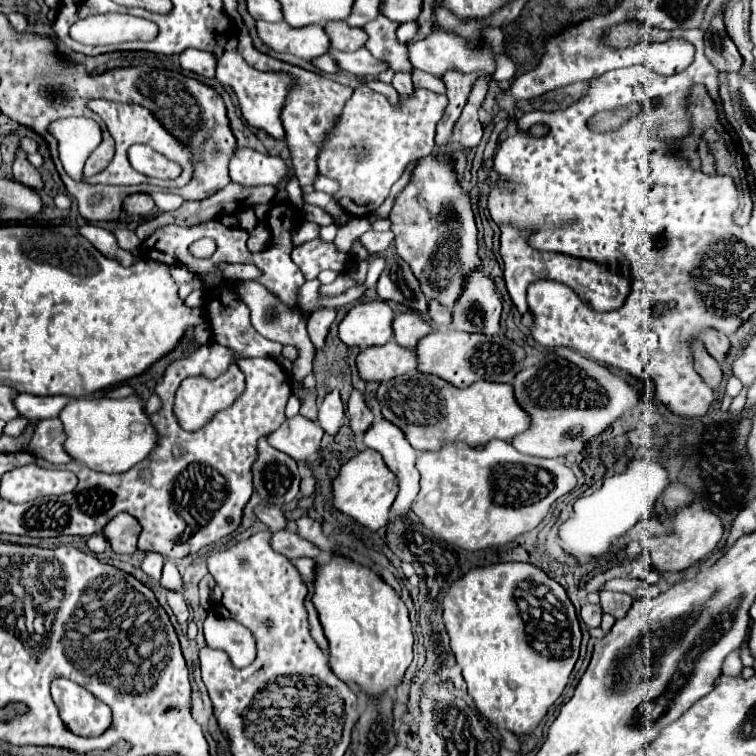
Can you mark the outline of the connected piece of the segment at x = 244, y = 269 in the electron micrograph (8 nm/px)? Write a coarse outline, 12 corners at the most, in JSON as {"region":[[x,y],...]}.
{"region":[[224,265],[230,279],[256,279],[260,271],[252,265]]}

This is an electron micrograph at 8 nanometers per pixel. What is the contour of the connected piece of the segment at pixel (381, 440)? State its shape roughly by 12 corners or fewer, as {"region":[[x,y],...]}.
{"region":[[386,419],[364,433],[364,445],[378,451],[400,479],[394,515],[410,511],[418,495],[416,449]]}

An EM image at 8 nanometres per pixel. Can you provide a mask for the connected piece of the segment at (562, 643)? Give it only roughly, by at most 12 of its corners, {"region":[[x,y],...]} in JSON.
{"region":[[474,567],[442,599],[480,715],[532,733],[578,661],[566,589]]}

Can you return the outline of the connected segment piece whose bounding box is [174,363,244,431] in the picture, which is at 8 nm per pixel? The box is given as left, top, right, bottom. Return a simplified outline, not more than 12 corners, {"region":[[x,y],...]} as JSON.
{"region":[[236,363],[216,379],[188,377],[174,413],[186,431],[208,423],[244,391]]}

